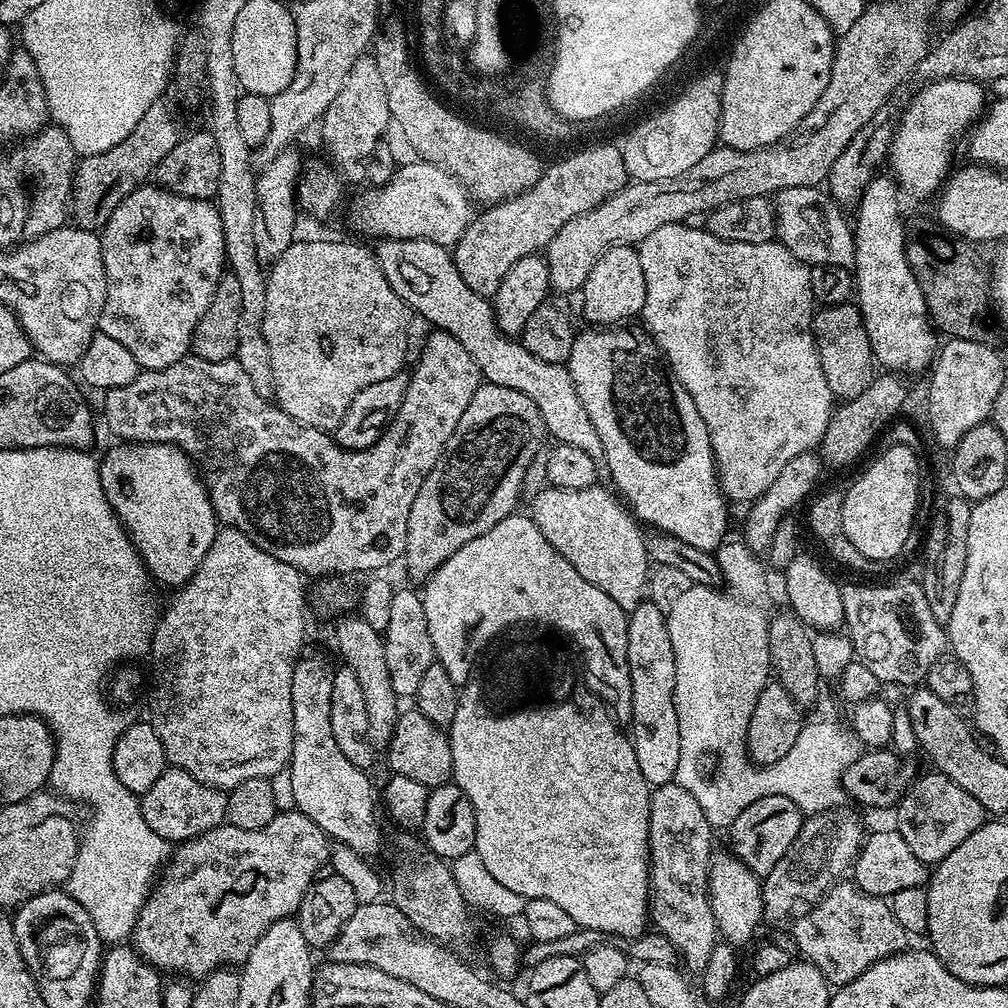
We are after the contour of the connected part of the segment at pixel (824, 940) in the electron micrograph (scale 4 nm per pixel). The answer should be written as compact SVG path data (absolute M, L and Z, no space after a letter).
M855 883L836 884L824 896L824 901L809 916L796 924L796 944L805 961L815 964L829 985L850 983L871 964L895 952L905 951L906 934L890 910L888 900L871 896Z

